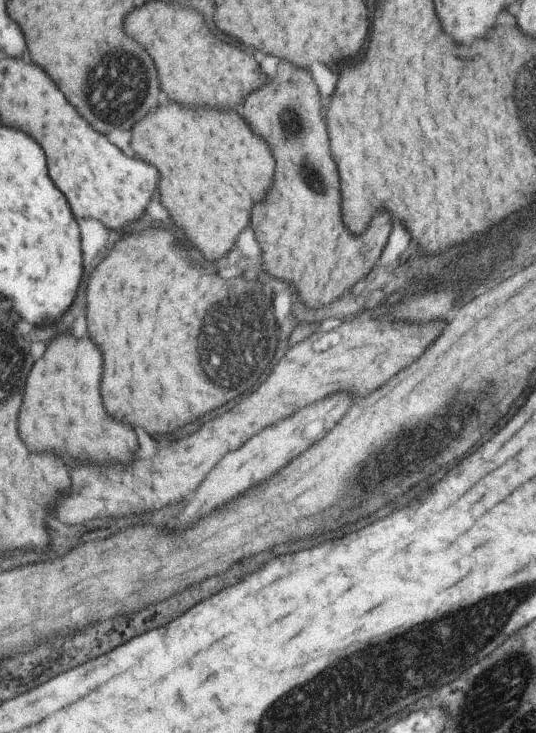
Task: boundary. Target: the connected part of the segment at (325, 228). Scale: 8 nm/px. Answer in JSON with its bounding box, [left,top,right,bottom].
[244,62,392,310]

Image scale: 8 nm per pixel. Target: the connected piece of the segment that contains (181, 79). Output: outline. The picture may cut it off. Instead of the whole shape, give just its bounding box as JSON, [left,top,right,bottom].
[124,1,268,110]

